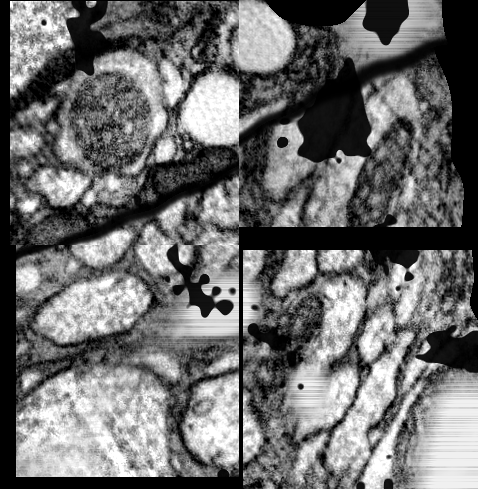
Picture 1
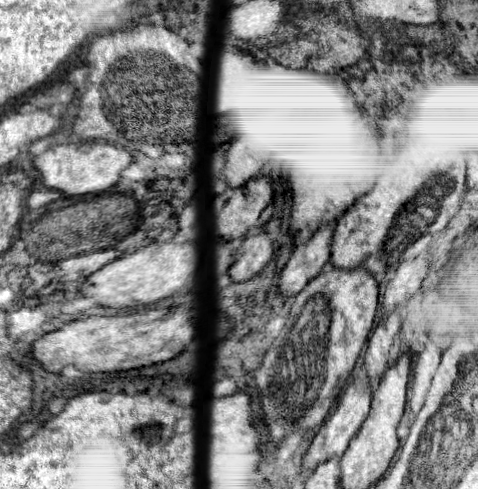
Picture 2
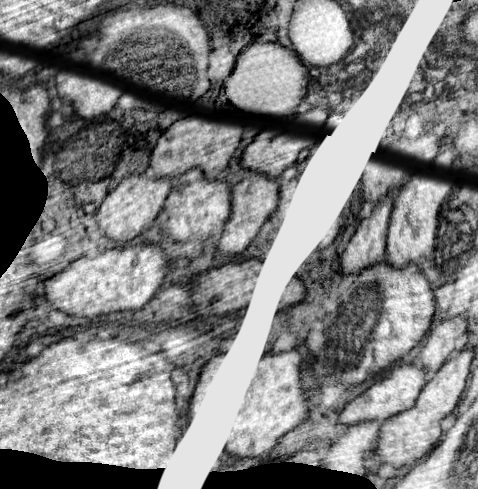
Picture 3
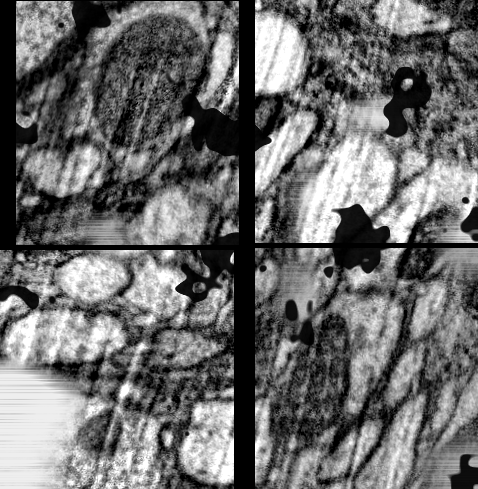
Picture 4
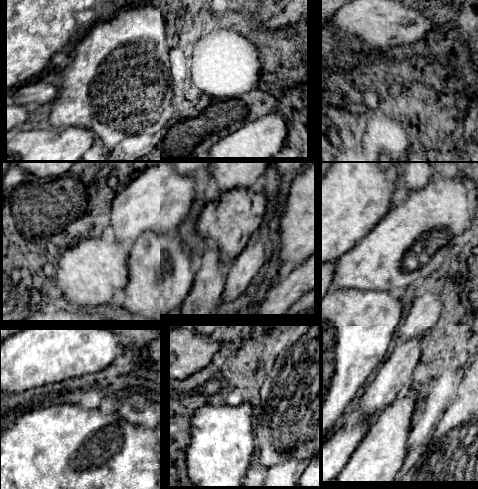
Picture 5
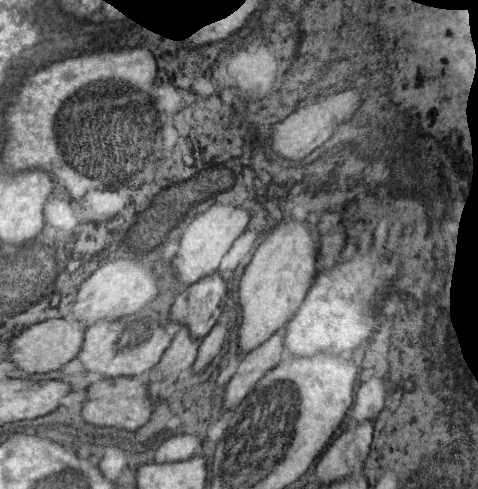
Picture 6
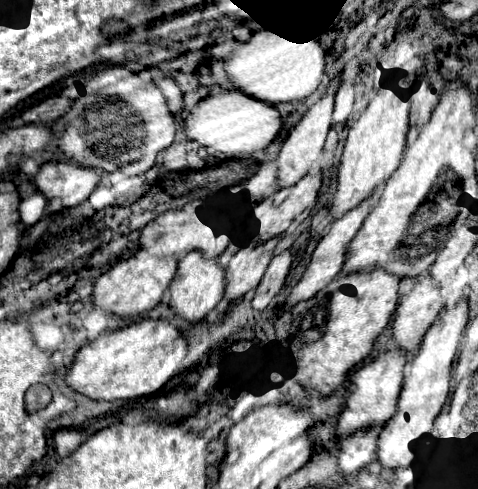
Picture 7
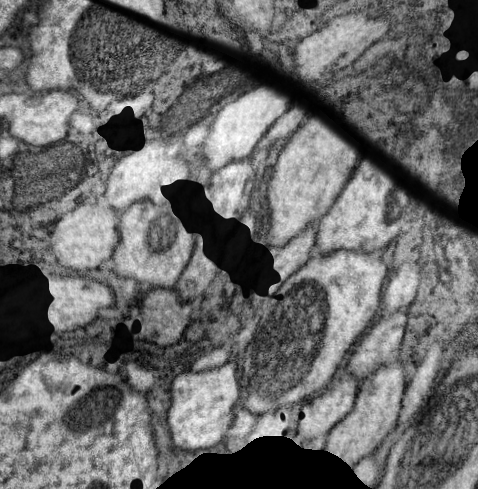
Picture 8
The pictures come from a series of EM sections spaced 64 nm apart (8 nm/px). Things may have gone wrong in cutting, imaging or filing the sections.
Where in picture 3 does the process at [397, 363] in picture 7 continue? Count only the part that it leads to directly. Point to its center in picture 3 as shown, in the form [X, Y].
[395, 394]

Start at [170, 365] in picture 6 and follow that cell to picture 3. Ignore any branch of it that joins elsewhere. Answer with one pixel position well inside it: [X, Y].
[255, 198]

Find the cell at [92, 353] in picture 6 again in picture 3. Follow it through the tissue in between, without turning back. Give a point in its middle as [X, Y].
[193, 209]

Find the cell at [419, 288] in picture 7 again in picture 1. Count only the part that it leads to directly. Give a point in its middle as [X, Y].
[371, 345]

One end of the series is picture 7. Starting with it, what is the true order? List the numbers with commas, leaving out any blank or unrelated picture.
7, 1, 3, 2, 4, 5, 8, 6

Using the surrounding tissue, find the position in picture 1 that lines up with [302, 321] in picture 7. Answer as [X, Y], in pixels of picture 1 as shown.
[301, 302]

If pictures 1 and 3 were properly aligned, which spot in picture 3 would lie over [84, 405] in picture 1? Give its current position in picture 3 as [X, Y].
[91, 376]

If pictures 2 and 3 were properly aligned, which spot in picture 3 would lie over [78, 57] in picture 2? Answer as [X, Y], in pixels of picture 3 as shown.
[80, 27]

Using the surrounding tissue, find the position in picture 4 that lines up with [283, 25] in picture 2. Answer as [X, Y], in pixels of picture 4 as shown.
[332, 15]

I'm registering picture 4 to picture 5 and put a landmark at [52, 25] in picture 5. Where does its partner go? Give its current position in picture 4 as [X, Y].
[52, 11]

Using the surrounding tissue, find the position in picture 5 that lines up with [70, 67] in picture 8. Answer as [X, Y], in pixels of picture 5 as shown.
[87, 104]

